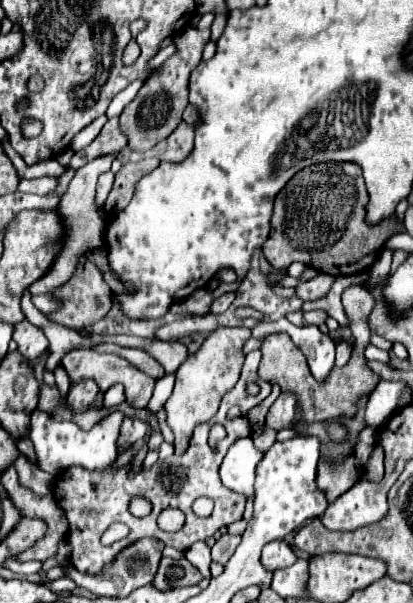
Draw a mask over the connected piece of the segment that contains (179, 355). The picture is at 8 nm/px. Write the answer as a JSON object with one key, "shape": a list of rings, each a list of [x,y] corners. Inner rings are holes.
{"shape":[[[114,335],[108,341],[118,343],[122,347],[138,347],[150,353],[164,369],[166,373],[174,373],[182,361],[186,361],[188,345],[182,341],[160,341],[160,339],[144,339],[144,337],[128,337],[128,335]]]}

